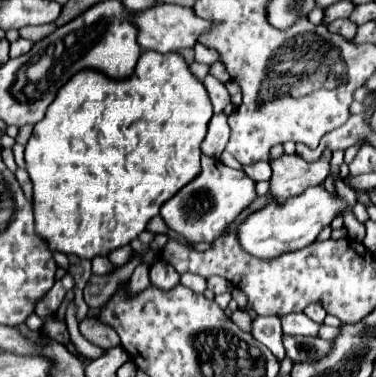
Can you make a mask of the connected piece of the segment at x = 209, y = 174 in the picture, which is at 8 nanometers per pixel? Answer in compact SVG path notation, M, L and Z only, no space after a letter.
M202 155L202 171L198 177L194 177L186 187L182 187L172 199L168 199L160 215L164 223L180 233L184 239L196 243L196 241L214 241L224 233L224 229L238 219L238 215L258 197L254 189L254 181L238 169L226 167L220 159Z

